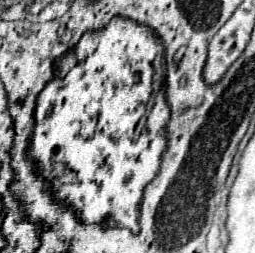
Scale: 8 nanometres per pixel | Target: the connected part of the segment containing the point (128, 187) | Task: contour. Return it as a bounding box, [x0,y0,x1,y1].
[30,17,170,233]

